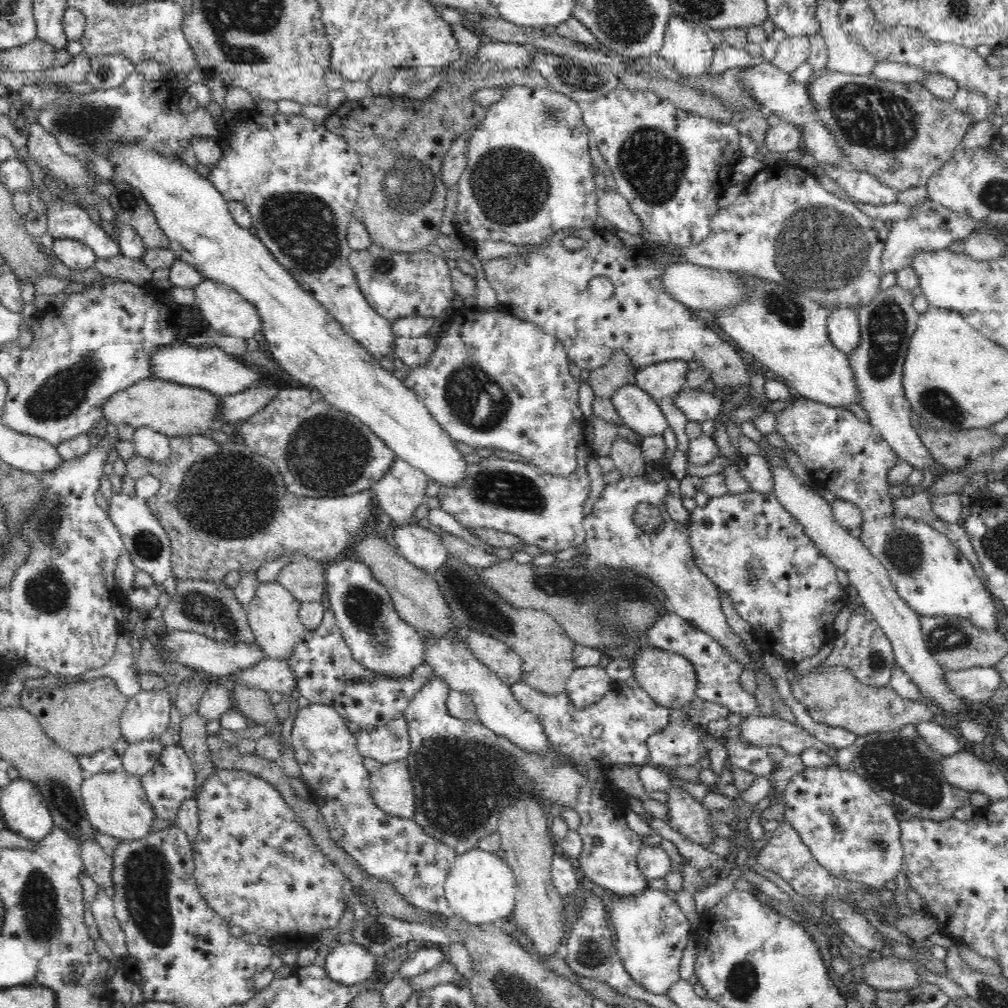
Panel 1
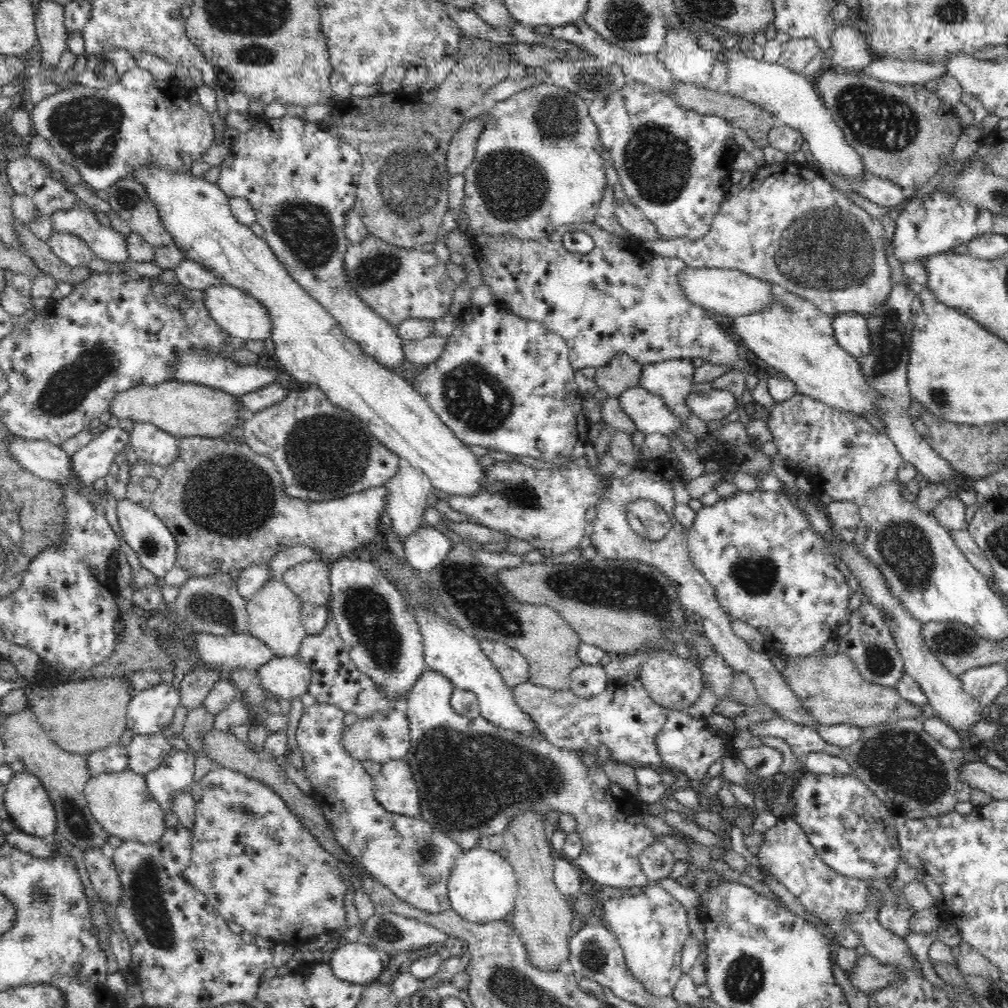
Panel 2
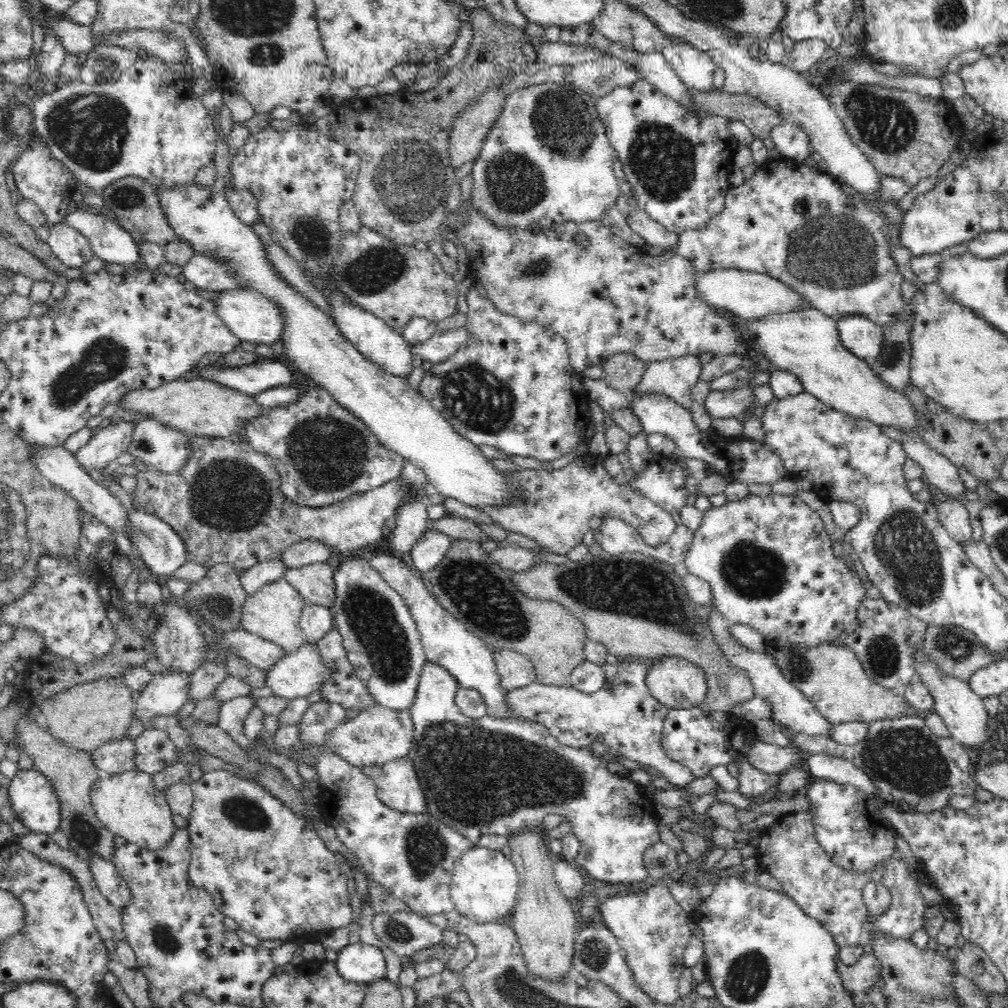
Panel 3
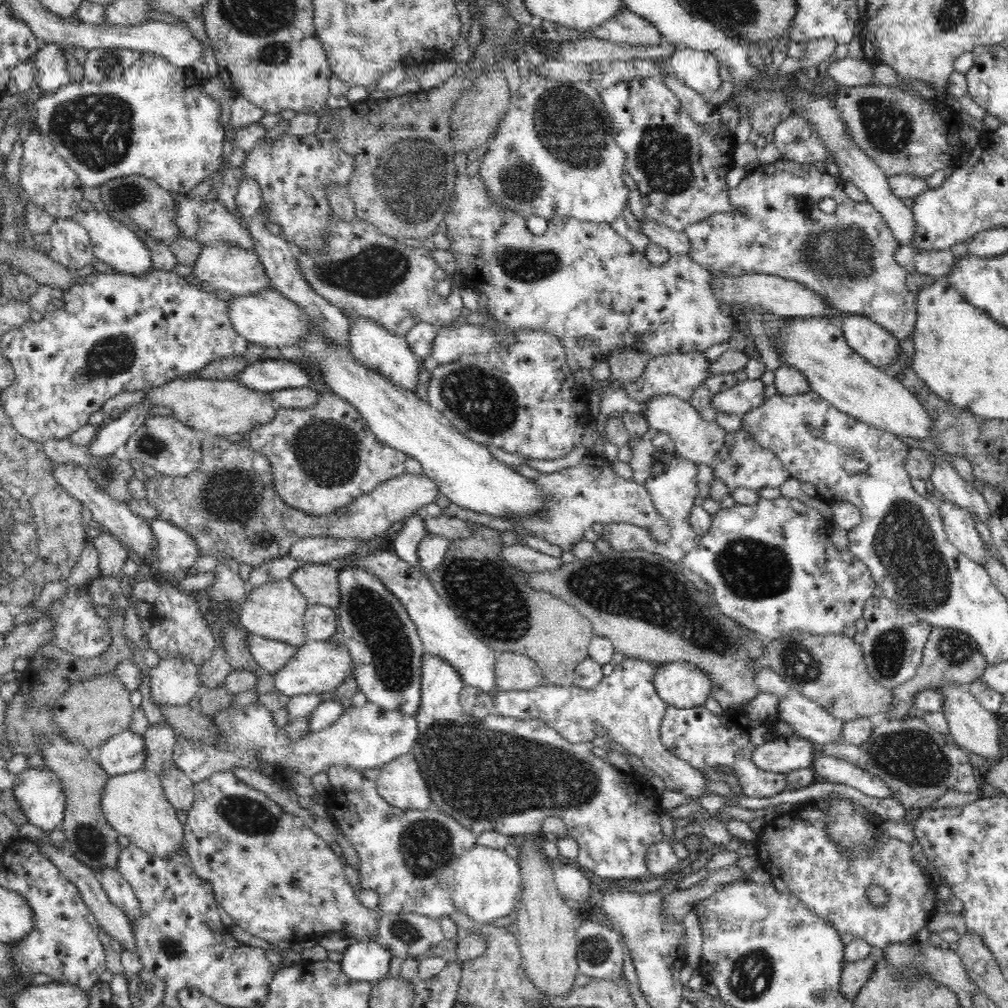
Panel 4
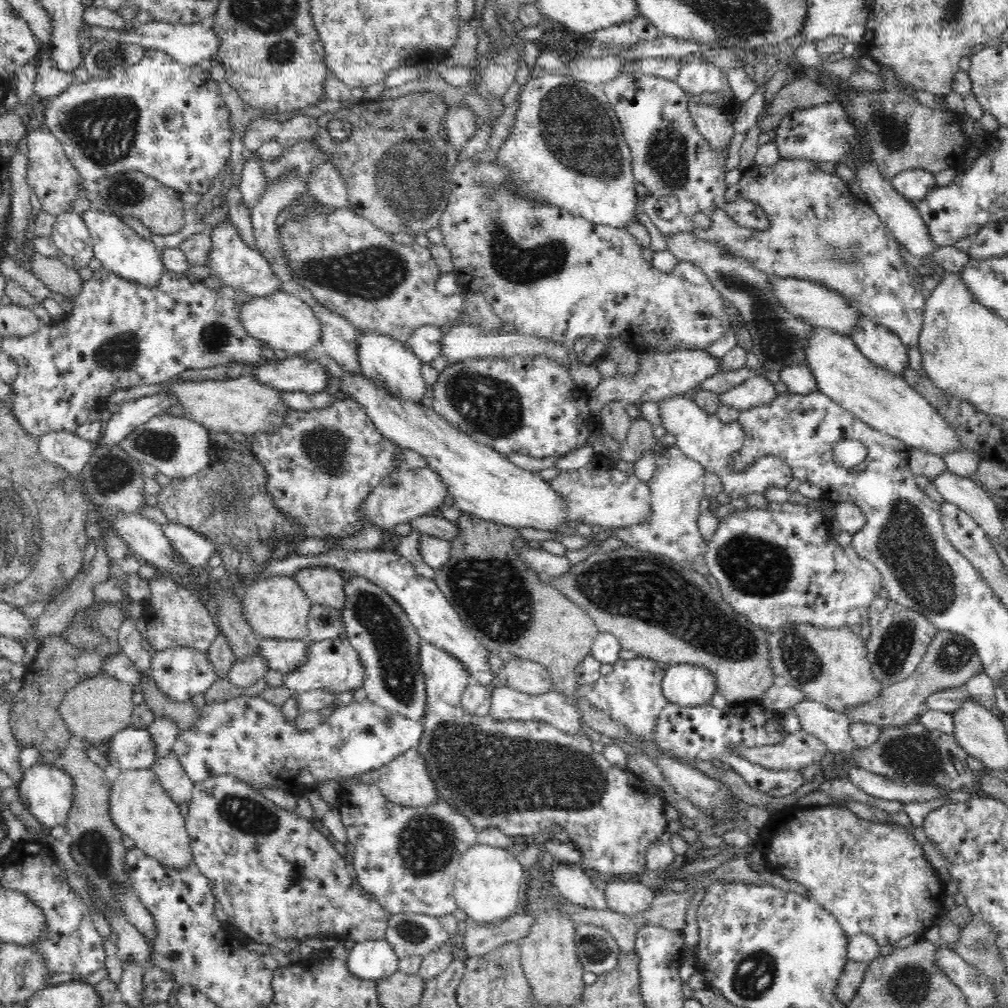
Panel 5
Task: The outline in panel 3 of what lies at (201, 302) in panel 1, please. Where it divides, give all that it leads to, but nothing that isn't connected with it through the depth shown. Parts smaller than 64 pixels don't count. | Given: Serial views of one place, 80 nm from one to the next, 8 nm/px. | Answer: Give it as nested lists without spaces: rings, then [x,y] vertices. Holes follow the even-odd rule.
[[[240,288],[218,291],[218,299],[215,301],[217,315],[222,322],[229,327],[230,332],[242,341],[251,343],[272,344],[281,341],[283,324],[285,320],[281,315],[281,308],[277,302],[266,298],[263,294],[252,289]]]

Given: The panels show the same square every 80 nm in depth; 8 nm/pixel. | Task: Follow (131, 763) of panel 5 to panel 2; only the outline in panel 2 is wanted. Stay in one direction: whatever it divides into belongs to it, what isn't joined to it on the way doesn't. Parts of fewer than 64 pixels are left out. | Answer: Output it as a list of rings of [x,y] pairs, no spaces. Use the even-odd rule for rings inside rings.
[[[119,743],[81,755],[85,758],[92,775],[122,772],[129,768],[127,747],[120,746]]]

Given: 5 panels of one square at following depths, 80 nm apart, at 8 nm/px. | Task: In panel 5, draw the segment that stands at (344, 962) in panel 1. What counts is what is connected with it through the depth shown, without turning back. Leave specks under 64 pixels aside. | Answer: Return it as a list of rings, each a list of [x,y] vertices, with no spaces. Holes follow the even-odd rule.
[[[368,940],[349,950],[346,964],[354,976],[377,981],[398,971],[399,959],[387,940]]]

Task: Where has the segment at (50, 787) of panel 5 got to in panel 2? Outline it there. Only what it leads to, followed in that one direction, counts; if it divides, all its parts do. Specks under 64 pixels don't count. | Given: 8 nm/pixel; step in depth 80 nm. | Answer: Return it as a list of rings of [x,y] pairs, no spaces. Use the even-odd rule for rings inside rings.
[[[16,774],[6,785],[3,797],[10,819],[20,831],[47,839],[55,834],[55,806],[37,776]]]

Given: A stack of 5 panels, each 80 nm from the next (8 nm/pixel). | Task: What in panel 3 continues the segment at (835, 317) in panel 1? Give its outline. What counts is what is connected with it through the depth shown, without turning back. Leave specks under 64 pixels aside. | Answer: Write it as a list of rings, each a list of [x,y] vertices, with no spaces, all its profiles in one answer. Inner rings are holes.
[[[847,314],[837,319],[841,343],[858,358],[878,360],[883,347],[881,325],[862,315]]]

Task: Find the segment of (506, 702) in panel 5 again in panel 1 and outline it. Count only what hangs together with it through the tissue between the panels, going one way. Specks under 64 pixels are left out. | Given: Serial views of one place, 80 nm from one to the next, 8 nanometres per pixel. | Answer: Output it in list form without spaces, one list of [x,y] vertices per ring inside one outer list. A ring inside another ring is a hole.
[[[634,676],[630,677],[623,683],[614,683],[611,692],[603,699],[603,701],[592,704],[586,709],[576,709],[568,694],[560,692],[560,694],[544,694],[540,690],[536,690],[532,686],[528,686],[524,681],[520,680],[511,685],[511,691],[516,701],[528,713],[534,714],[535,718],[542,723],[551,748],[563,757],[567,757],[575,764],[584,764],[588,768],[600,764],[604,770],[610,770],[615,765],[636,765],[645,766],[650,760],[650,753],[647,749],[647,738],[652,734],[663,731],[669,724],[669,710],[664,706],[658,705],[649,694],[638,684]]]

